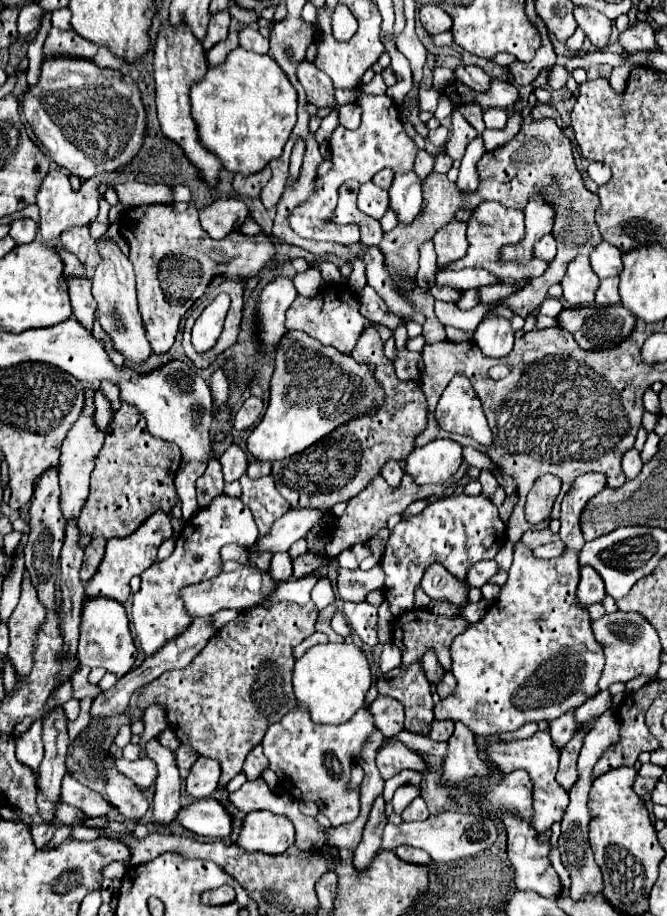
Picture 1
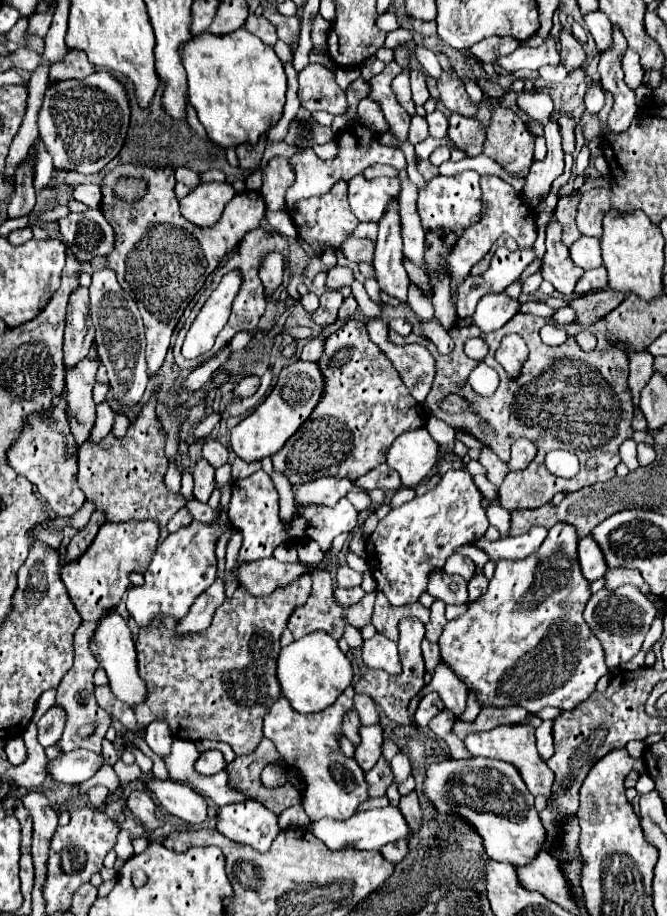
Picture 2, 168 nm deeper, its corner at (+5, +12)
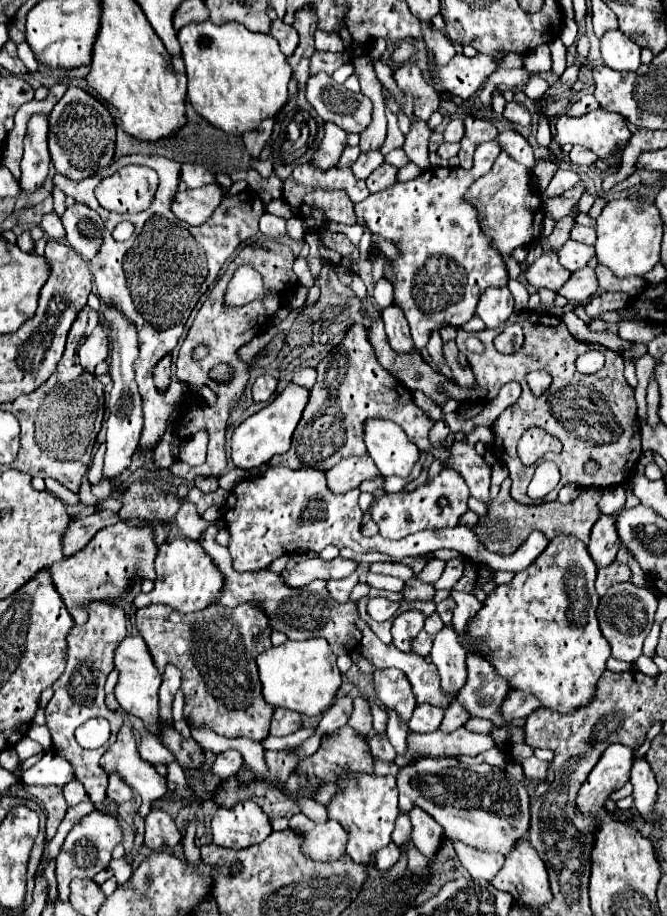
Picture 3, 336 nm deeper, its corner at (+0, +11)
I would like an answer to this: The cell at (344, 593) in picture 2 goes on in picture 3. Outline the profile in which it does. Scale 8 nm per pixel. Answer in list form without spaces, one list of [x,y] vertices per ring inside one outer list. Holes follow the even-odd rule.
[[[353,573],[353,575],[345,577],[345,579],[329,581],[329,583],[327,583],[327,589],[329,589],[331,597],[333,597],[337,603],[347,603],[347,601],[349,601],[349,597],[351,597],[353,587],[355,587],[357,583],[359,583],[359,581],[357,581],[357,575]]]

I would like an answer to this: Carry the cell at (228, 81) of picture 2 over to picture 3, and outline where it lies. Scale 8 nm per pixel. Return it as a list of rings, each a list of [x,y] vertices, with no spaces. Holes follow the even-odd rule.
[[[211,21],[185,25],[177,33],[187,67],[187,95],[193,109],[229,135],[255,131],[261,121],[273,119],[287,103],[291,67],[271,35],[251,33],[245,25],[211,25]]]

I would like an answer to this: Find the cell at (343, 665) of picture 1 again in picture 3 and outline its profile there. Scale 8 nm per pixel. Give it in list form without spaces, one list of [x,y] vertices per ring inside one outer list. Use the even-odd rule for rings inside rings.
[[[321,637],[305,641],[287,641],[279,647],[271,647],[259,657],[259,677],[263,683],[263,697],[271,701],[273,707],[293,709],[301,715],[315,717],[329,709],[341,687],[341,671],[337,667],[337,657],[329,643]]]

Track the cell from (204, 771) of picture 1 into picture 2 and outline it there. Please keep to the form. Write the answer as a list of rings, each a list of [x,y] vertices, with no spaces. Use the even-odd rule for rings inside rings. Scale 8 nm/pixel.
[[[210,750],[210,752],[204,752],[198,762],[196,762],[196,770],[204,776],[212,776],[212,774],[218,774],[226,768],[226,760],[222,756],[222,752],[218,750]]]

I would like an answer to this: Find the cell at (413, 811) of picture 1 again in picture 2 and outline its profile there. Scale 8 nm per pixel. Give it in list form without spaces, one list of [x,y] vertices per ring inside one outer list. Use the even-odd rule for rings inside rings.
[[[410,792],[408,796],[402,796],[398,808],[400,808],[402,816],[408,820],[406,824],[410,824],[410,834],[418,832],[418,828],[422,826],[422,810],[418,804],[418,794]]]

